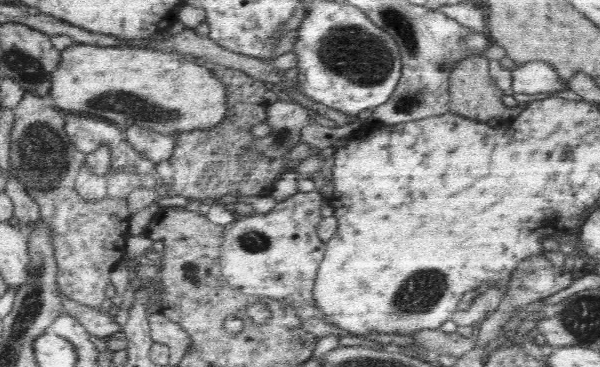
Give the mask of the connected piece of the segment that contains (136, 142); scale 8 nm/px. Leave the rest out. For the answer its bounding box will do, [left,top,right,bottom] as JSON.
[125,126,175,164]

